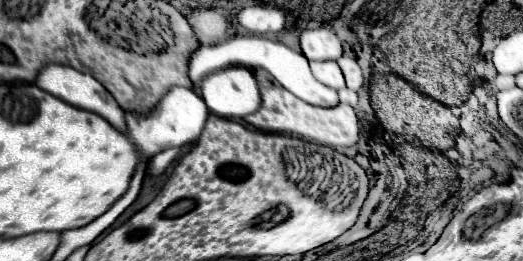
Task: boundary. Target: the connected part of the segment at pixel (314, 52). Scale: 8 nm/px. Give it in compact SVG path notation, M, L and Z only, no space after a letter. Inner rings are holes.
M329 28L303 30L301 36L301 52L307 60L337 60L343 54L341 42Z

